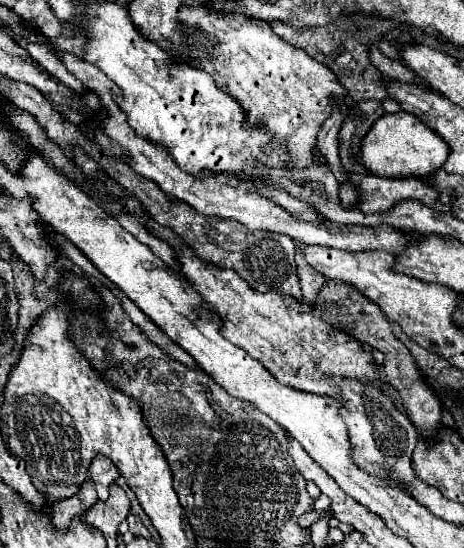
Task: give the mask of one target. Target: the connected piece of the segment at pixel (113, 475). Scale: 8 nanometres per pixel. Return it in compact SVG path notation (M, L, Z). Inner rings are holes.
M95 457L95 461L89 467L89 477L91 477L91 483L97 489L99 501L107 501L107 497L109 497L109 485L117 483L119 471L115 469L113 463L107 461L107 457Z

